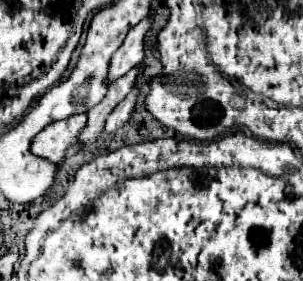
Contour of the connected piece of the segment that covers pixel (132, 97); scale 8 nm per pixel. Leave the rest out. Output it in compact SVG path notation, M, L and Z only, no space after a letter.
M132 88L132 92L128 94L128 98L124 98L124 100L112 110L112 114L106 118L104 132L110 134L110 132L122 128L122 126L128 122L130 114L132 114L132 110L134 110L134 104L136 104L136 96L138 96L138 88Z

